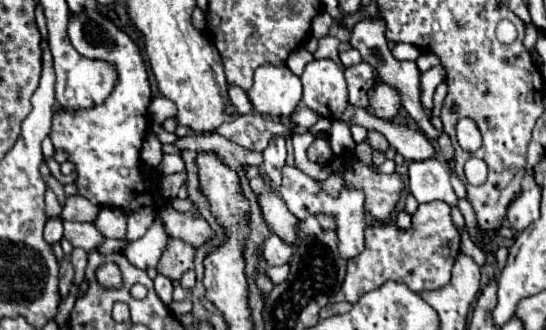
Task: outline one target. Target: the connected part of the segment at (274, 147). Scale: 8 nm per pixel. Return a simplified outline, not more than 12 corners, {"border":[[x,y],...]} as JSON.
{"border":[[274,136],[262,152],[262,168],[274,186],[282,180],[284,138]]}

